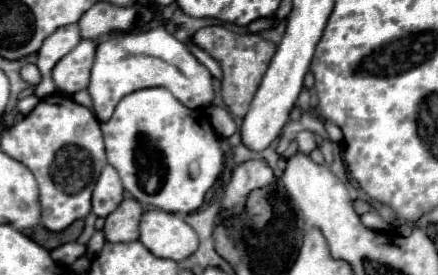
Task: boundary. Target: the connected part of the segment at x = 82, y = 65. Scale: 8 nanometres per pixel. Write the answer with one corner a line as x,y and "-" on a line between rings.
81,41
53,67
53,83
67,95
73,95
89,85
89,65
93,65
95,41

